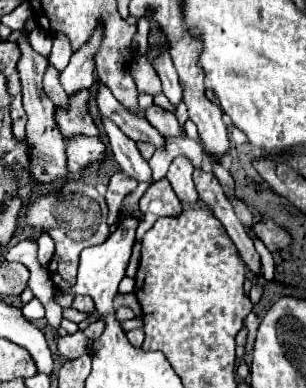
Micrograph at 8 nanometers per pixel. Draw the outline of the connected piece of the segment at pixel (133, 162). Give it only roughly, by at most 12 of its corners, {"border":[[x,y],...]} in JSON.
{"border":[[102,117],[118,165],[138,183],[152,185],[152,169],[136,143]]}

